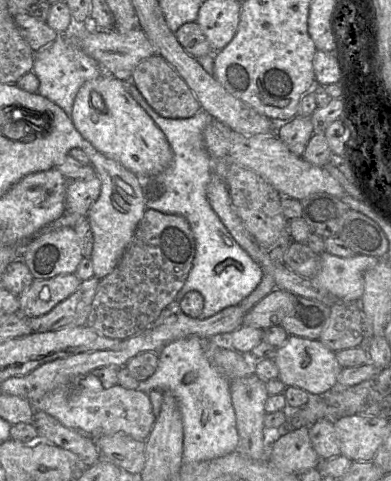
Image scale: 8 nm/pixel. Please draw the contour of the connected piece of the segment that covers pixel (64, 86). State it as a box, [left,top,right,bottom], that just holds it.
[32,35,104,117]

